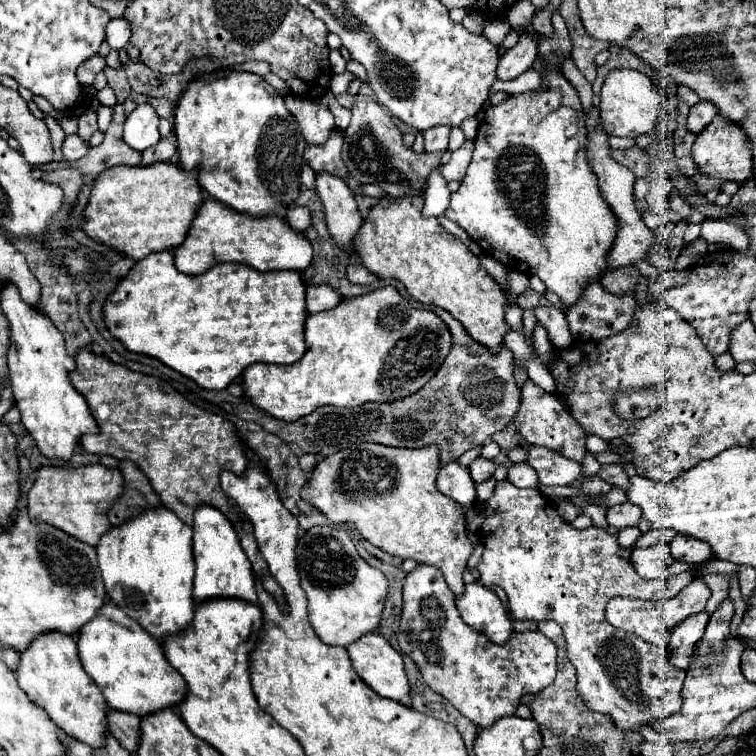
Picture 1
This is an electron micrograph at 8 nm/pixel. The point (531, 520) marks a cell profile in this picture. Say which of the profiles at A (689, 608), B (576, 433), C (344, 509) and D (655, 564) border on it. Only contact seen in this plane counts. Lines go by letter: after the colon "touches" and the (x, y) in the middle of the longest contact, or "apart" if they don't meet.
A: touches (641, 599)
B: apart
C: touches (461, 510)
D: touches (654, 579)

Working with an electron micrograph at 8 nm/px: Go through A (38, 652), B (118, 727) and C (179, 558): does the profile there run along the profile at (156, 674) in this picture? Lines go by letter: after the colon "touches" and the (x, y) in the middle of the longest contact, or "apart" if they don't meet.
A: touches (88, 674)
B: touches (124, 710)
C: touches (134, 619)

